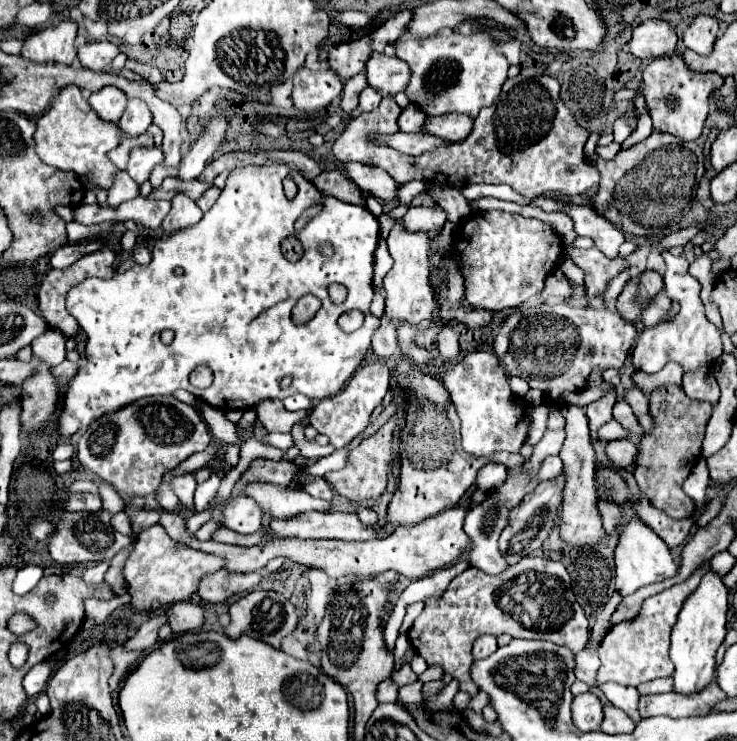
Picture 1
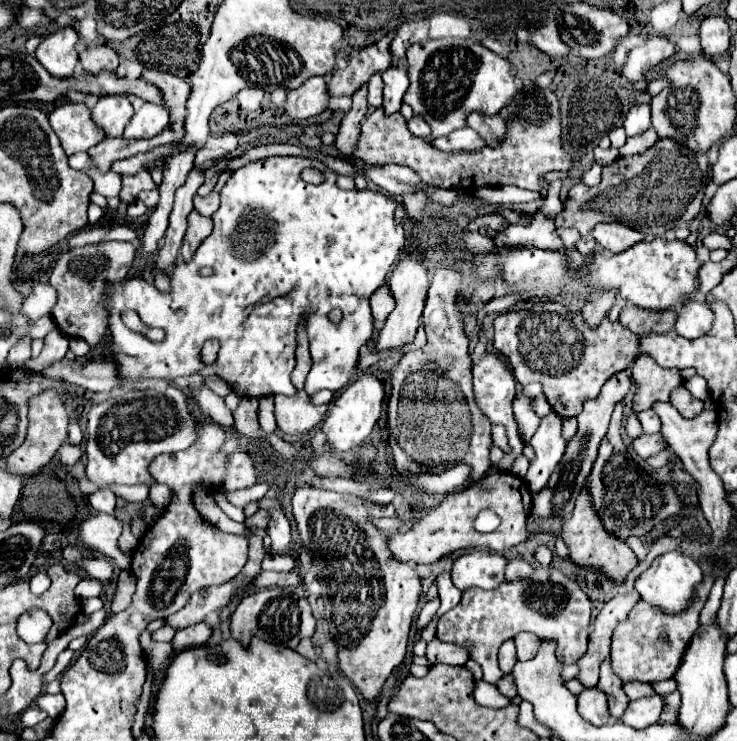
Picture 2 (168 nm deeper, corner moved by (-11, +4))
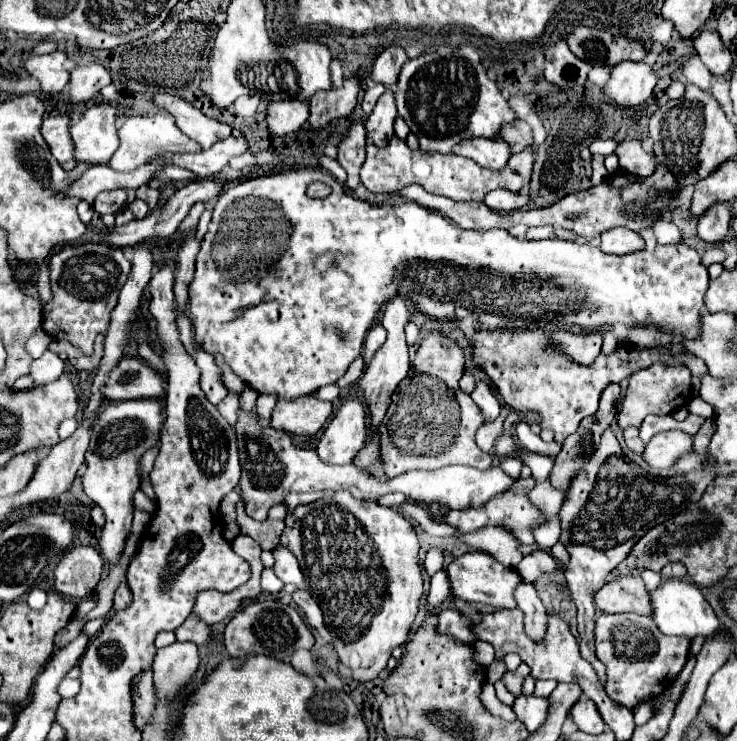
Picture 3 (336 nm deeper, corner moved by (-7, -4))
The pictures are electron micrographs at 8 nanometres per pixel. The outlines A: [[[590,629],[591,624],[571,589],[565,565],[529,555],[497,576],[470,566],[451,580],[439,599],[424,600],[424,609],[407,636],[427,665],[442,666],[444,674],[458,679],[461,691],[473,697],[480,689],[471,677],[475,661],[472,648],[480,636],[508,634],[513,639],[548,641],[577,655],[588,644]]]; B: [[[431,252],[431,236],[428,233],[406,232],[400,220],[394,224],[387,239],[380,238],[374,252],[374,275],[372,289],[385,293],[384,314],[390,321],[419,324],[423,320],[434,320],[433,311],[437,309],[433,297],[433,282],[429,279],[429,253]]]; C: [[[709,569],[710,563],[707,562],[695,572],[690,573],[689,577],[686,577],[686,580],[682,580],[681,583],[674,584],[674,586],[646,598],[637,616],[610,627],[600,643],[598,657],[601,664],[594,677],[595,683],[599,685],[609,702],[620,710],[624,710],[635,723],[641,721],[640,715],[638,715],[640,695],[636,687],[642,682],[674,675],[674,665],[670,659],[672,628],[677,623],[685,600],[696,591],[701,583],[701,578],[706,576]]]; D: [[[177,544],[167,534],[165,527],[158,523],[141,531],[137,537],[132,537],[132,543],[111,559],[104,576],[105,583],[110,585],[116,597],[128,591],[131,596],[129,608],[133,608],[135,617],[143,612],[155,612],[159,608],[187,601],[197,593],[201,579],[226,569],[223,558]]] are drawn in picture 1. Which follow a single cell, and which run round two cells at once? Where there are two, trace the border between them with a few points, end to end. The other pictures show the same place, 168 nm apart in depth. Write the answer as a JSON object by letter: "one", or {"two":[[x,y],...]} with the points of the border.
{"A":"one","B":{"two":[[386,239],[391,264],[382,281],[383,289]]},"C":{"two":[[598,684],[616,682],[635,687]]},"D":{"two":[[136,537],[134,546],[121,568],[121,575],[128,590]]}}

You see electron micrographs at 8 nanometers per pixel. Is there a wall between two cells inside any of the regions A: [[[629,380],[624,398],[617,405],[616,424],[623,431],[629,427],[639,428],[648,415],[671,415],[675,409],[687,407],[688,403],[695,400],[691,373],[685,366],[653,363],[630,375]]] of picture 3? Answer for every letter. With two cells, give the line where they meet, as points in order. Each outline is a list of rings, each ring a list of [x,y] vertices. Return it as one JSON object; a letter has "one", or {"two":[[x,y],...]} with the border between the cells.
{"A":"one"}

